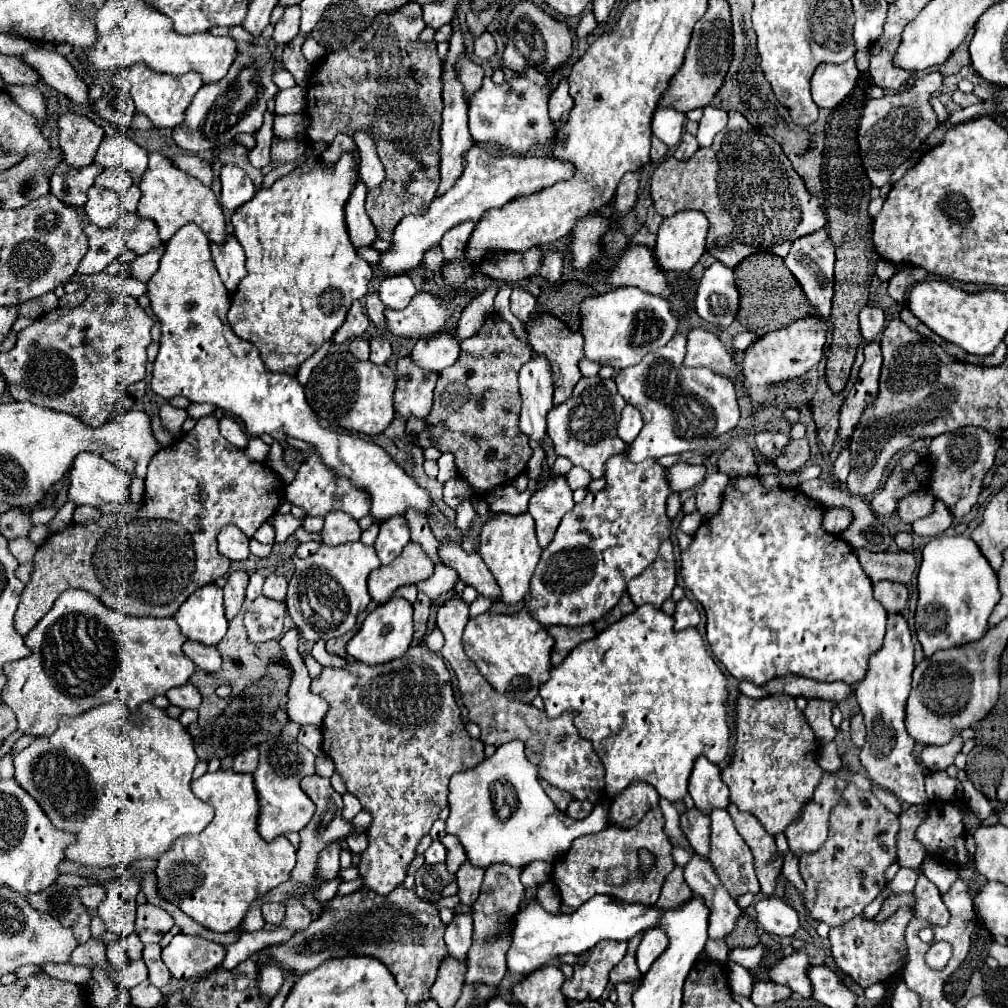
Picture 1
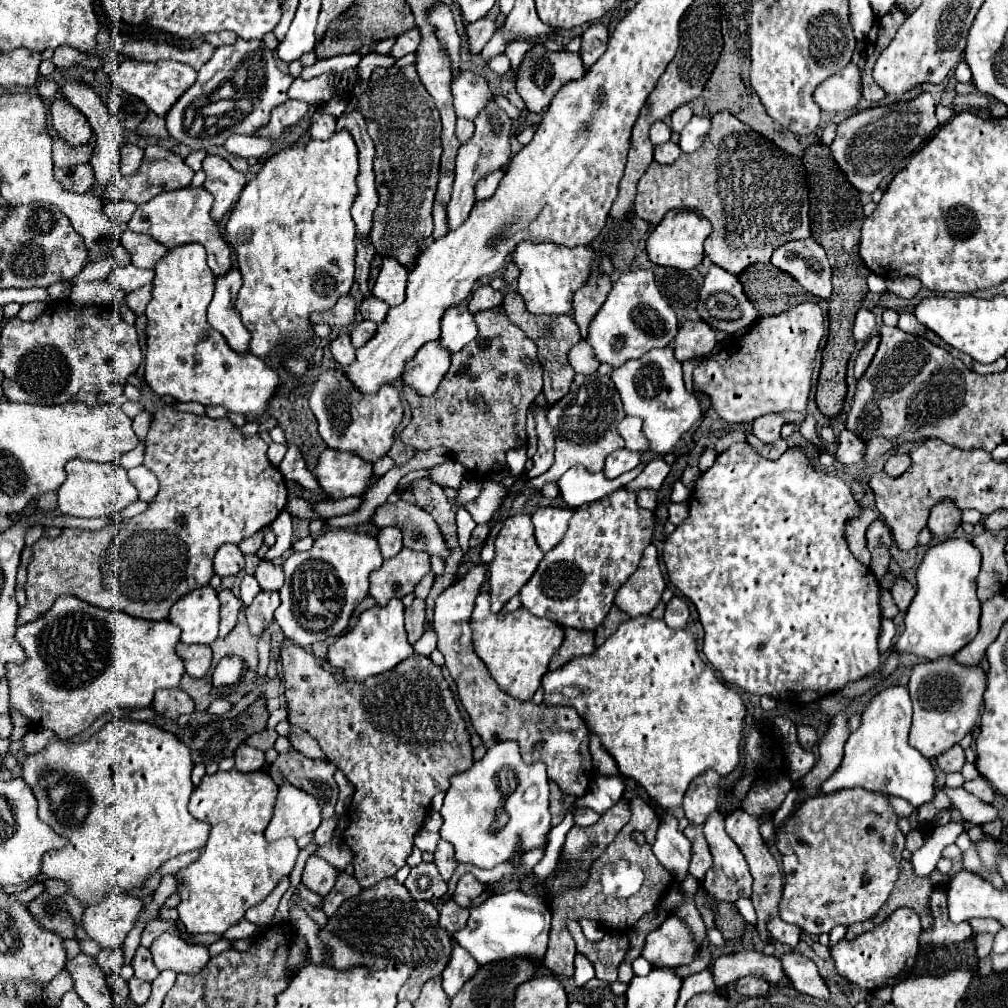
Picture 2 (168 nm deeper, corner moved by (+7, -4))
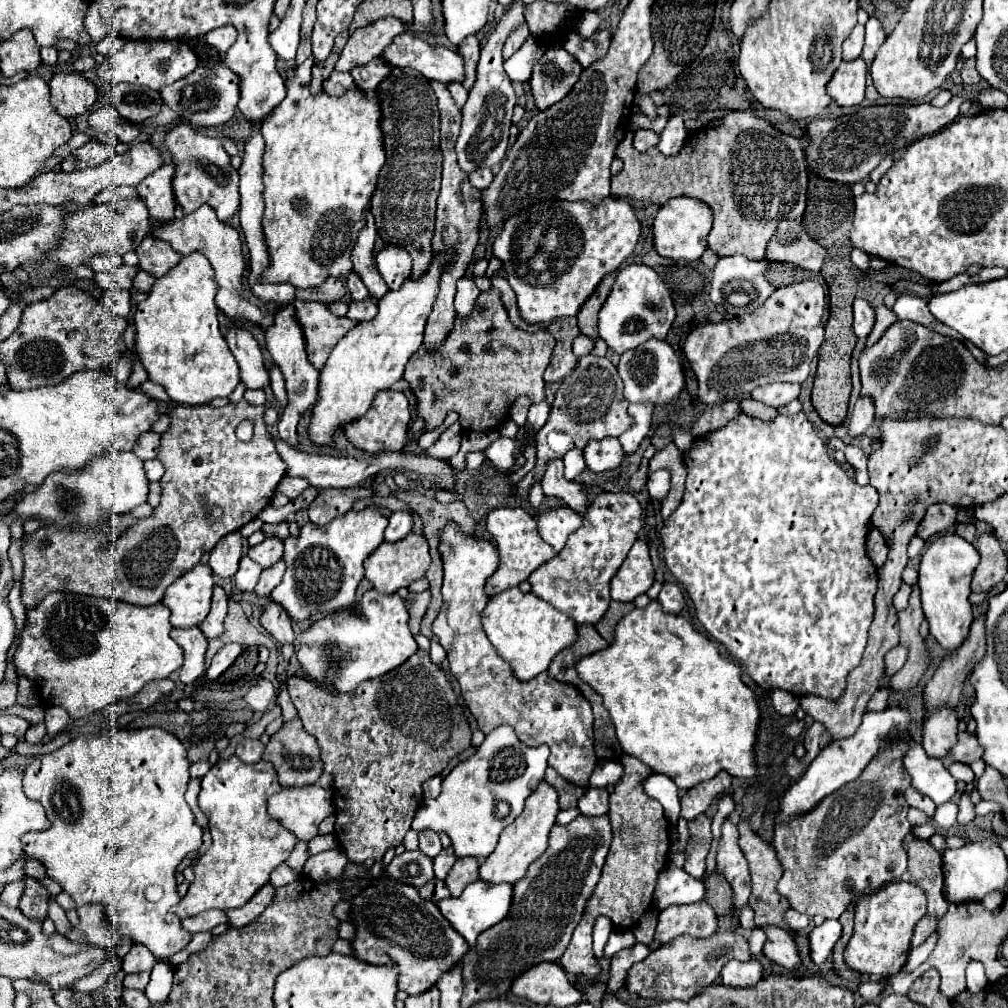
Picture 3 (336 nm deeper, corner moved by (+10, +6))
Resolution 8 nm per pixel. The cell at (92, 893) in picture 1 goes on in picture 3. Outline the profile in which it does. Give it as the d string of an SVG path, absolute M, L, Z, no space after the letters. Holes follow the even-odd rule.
M26 858L26 868L24 868L24 872L26 872L30 878L36 878L36 880L46 878L46 868L42 868L40 862L30 860L30 858Z

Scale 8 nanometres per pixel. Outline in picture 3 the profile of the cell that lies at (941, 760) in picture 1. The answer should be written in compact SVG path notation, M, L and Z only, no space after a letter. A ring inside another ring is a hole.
M960 732L958 734L958 742L950 750L950 756L952 756L954 762L972 764L974 760L978 760L982 756L982 748L980 748L976 736L970 736L968 732Z

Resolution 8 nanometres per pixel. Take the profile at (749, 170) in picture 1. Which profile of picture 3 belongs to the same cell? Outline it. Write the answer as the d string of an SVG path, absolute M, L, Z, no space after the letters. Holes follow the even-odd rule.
M730 110L722 118L714 118L704 128L692 132L678 156L662 156L658 148L636 152L636 148L632 146L632 134L628 132L616 150L616 156L622 158L624 168L616 176L612 176L612 198L640 200L644 204L656 206L662 206L676 196L698 198L706 202L714 214L714 224L708 234L708 248L716 256L742 254L748 260L764 260L766 244L774 234L774 228L778 228L778 220L802 220L808 188L808 142L808 138L792 138L788 134L782 134L764 118L742 110Z

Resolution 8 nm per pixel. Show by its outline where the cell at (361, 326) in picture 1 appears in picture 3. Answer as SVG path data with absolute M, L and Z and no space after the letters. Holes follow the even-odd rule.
M328 278L320 288L310 288L310 290L296 290L296 298L302 302L322 302L322 304L330 304L330 302L338 302L342 300L346 294L346 286L342 280L338 278Z

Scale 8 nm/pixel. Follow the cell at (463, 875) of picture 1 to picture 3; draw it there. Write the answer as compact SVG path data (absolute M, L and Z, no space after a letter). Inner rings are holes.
M458 858L456 864L452 866L452 870L448 872L446 876L446 884L452 892L452 896L460 896L462 890L472 884L472 882L478 882L480 876L478 876L478 860L474 858Z

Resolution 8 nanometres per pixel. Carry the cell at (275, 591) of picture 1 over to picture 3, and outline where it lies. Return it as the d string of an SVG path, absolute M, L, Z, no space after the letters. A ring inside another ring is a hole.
M266 538L262 544L252 546L252 548L248 550L248 556L250 556L256 564L260 564L262 568L270 568L270 566L274 566L278 560L282 560L282 556L284 556L282 552L284 552L284 544L282 544L280 538Z

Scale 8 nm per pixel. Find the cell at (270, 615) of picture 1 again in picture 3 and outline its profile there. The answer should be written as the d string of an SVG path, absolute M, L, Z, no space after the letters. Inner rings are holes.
M280 560L278 564L274 564L272 568L262 570L260 580L258 580L258 586L256 586L256 590L254 590L256 596L258 596L258 598L266 598L266 596L270 596L270 592L272 592L272 590L276 588L276 584L282 580L284 570L286 570L284 560Z

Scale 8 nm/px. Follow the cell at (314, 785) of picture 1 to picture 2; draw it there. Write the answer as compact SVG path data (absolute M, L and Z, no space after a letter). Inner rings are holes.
M297 750L279 754L269 764L269 776L281 784L289 782L299 790L313 794L323 808L323 816L335 816L337 784L333 780L337 766L327 760L313 760Z

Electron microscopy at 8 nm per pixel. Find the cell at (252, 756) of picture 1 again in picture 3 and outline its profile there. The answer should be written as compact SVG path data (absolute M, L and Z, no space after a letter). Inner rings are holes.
M244 738L238 746L236 746L236 756L246 762L246 764L254 764L262 758L264 752L264 744L256 738Z

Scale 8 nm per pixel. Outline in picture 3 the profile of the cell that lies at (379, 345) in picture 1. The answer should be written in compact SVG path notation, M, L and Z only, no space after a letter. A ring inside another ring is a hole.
M372 300L350 302L346 318L354 320L354 322L362 322L362 320L372 320L376 316L376 312L378 312L378 308L376 308L376 302L372 302Z

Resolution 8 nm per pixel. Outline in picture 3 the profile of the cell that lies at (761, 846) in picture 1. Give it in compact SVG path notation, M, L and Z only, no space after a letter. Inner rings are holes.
M740 820L738 822L738 832L740 832L740 848L750 864L750 874L752 874L752 894L750 894L750 906L756 912L756 928L764 928L764 926L784 926L782 922L782 914L790 908L790 904L784 900L782 894L778 894L776 884L782 876L782 866L780 860L774 852L774 848L770 844L766 844L760 836L756 836L750 828L750 820Z

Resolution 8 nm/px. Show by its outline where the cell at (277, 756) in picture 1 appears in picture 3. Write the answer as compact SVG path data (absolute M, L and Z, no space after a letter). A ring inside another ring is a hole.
M318 786L282 788L268 800L268 816L308 842L318 834L318 824L334 812L332 794Z

